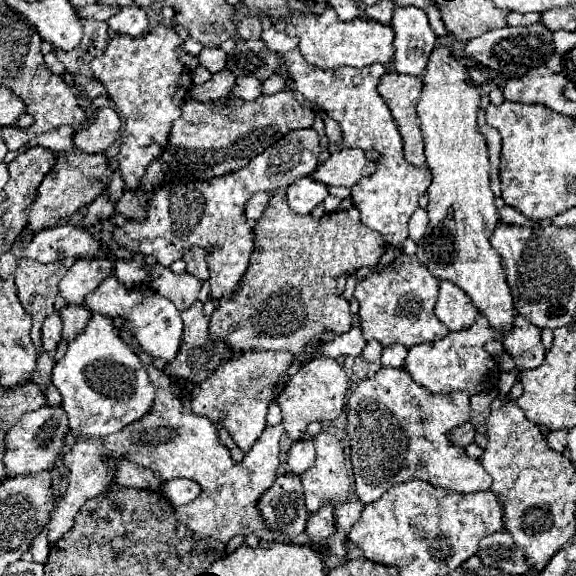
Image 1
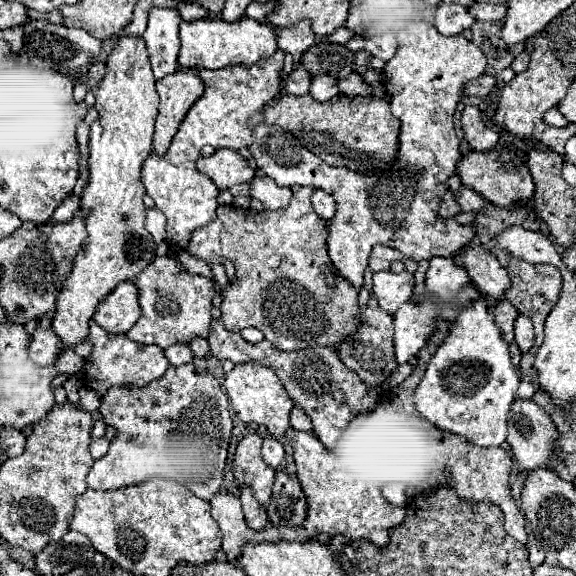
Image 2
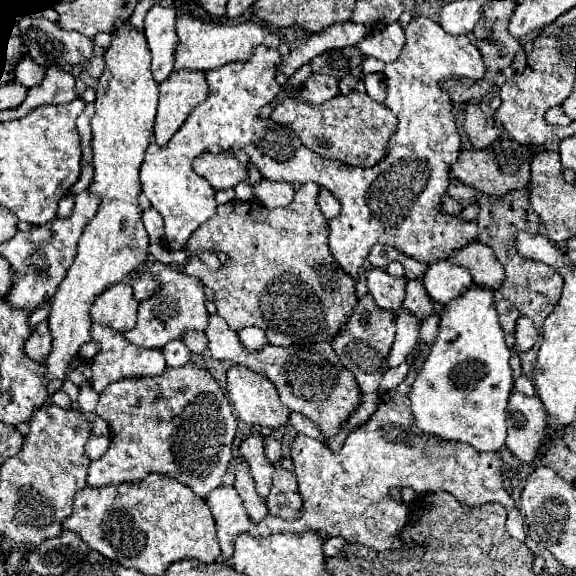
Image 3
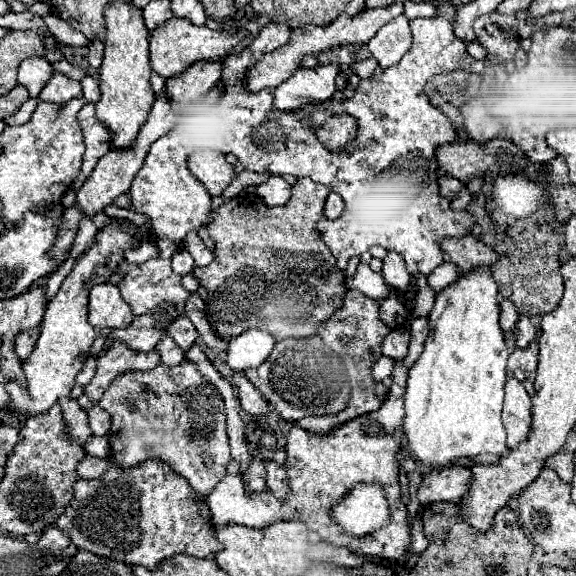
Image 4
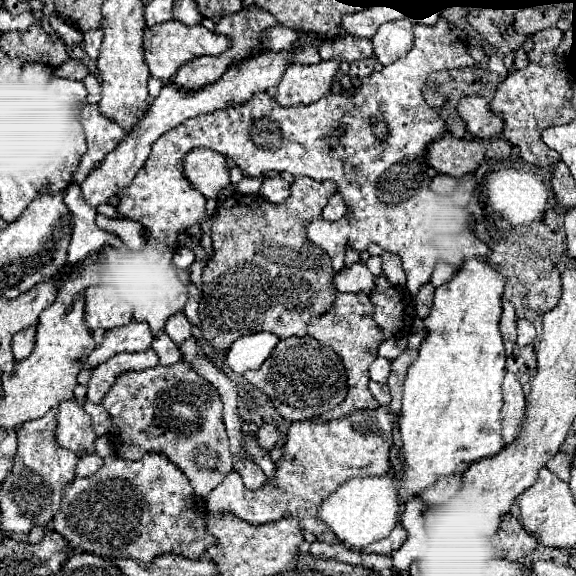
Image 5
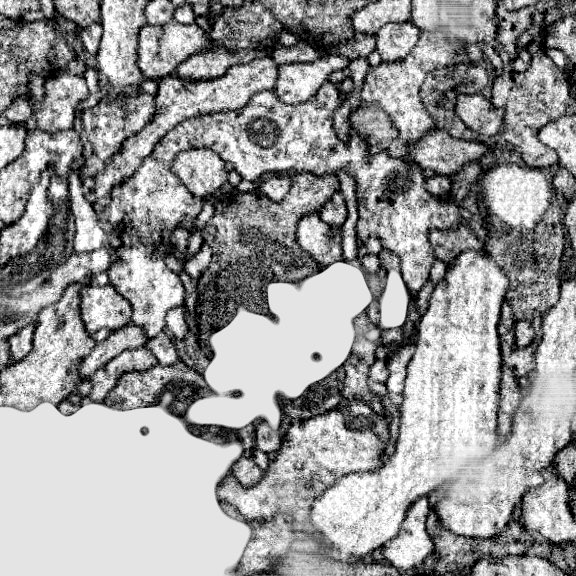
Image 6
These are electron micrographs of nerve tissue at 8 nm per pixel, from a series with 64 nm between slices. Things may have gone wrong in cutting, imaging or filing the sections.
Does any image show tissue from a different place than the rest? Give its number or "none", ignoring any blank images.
none

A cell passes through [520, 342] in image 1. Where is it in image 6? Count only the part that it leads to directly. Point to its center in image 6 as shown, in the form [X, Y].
[21, 344]

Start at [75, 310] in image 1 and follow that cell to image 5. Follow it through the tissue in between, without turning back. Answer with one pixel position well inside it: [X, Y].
[508, 327]

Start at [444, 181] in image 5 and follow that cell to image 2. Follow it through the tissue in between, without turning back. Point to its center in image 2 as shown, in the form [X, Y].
[470, 201]

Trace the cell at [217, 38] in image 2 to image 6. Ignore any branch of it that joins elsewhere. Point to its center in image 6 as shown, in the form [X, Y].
[161, 49]

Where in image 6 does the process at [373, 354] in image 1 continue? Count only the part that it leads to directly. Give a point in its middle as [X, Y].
[177, 327]

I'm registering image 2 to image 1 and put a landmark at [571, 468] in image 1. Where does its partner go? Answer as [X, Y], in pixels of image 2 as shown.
[4, 468]

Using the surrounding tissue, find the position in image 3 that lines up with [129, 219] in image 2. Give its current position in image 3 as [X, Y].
[129, 219]

